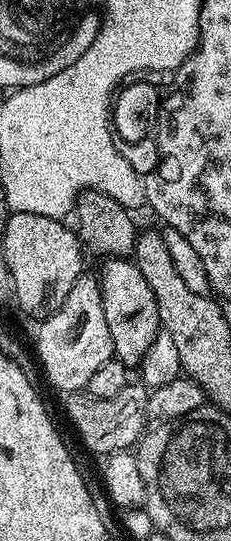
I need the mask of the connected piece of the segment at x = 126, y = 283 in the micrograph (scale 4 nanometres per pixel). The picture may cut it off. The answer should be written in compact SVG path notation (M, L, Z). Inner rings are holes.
M108 257L101 263L104 264L101 265L100 271L98 270L98 278L102 293L102 311L106 313L106 329L110 329L115 358L121 359L130 369L139 368L144 362L144 354L151 348L156 335L162 330L154 289L150 289L150 281L142 277L142 269L138 269L131 258Z

